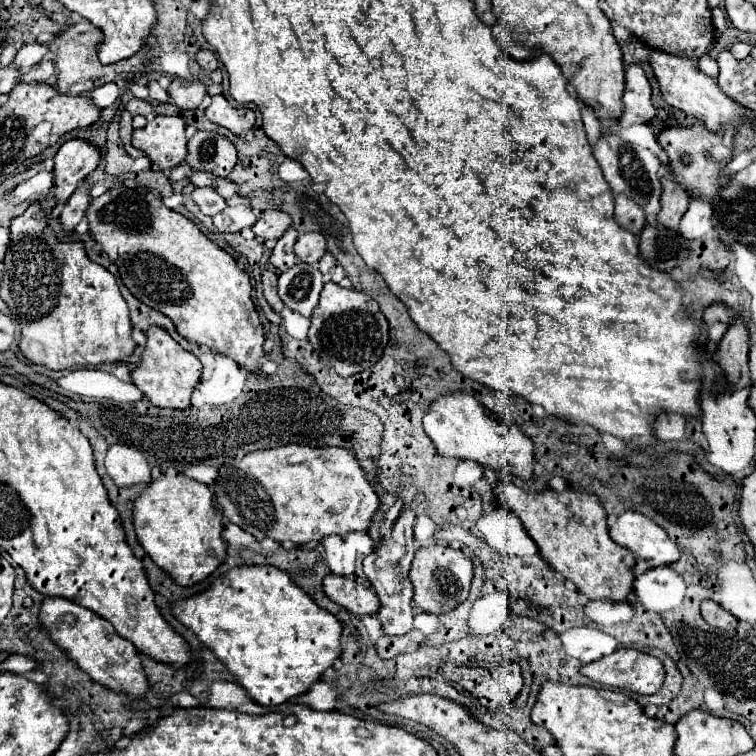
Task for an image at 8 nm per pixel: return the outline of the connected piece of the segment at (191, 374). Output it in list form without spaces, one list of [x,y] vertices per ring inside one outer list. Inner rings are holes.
[[[151,327],[147,331],[147,347],[143,349],[139,367],[131,373],[131,381],[157,407],[187,409],[191,405],[191,393],[195,385],[201,381],[201,373],[203,373],[203,365],[193,353],[185,351],[165,329]]]

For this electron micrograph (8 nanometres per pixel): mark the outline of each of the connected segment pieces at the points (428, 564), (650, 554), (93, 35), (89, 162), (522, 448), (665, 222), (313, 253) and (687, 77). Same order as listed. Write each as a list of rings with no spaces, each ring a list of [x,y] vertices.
[[[431,545],[431,547],[423,547],[417,551],[409,577],[415,587],[413,603],[421,607],[425,613],[441,615],[445,611],[455,609],[459,603],[467,599],[471,579],[473,579],[473,565],[463,555],[463,551],[455,551],[451,547],[441,547],[441,545]]]
[[[625,511],[619,515],[615,525],[609,529],[609,535],[615,543],[635,553],[635,575],[641,575],[651,567],[671,565],[681,557],[669,535],[659,525],[655,525],[655,521],[643,517],[637,511]]]
[[[79,19],[77,23],[63,29],[49,43],[49,49],[53,53],[53,63],[55,63],[55,69],[57,69],[55,89],[59,93],[67,93],[67,87],[71,87],[71,83],[81,83],[81,81],[111,83],[111,81],[117,81],[121,77],[121,83],[129,83],[131,79],[135,79],[137,73],[143,71],[143,51],[139,51],[137,55],[133,55],[127,61],[121,61],[121,63],[115,63],[115,65],[101,65],[99,57],[97,57],[97,45],[101,43],[99,39],[101,39],[101,31],[97,31],[91,23],[87,23],[87,19]]]
[[[71,139],[61,145],[53,157],[53,195],[55,203],[65,203],[79,183],[97,167],[101,153],[83,139]]]
[[[451,393],[447,397],[439,397],[431,403],[429,411],[423,417],[425,433],[435,443],[441,457],[455,459],[471,459],[483,467],[491,467],[495,471],[511,473],[523,481],[533,481],[533,443],[521,433],[519,427],[507,425],[489,415],[489,411],[479,405],[477,399],[471,399],[469,393]]]
[[[669,177],[661,179],[661,183],[663,195],[661,195],[661,213],[657,215],[657,221],[667,229],[677,231],[679,221],[689,207],[689,195],[685,193],[683,187],[679,187],[679,183],[675,183]]]
[[[305,233],[295,243],[295,257],[303,263],[315,265],[327,251],[327,241],[321,233]]]
[[[651,49],[649,63],[651,63],[651,69],[653,69],[657,81],[659,81],[663,99],[669,105],[685,111],[687,115],[691,115],[695,119],[701,119],[701,123],[705,123],[707,129],[717,131],[717,129],[725,127],[727,133],[733,133],[735,127],[739,125],[739,121],[747,115],[747,111],[741,109],[733,99],[729,99],[719,89],[719,85],[715,83],[715,79],[711,79],[705,73],[701,73],[691,59],[683,59],[683,57],[673,55],[673,53]]]

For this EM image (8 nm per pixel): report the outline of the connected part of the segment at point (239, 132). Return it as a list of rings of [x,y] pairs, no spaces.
[[[223,95],[213,97],[205,115],[209,121],[229,129],[237,137],[243,137],[243,133],[255,129],[255,113],[245,107],[233,107]]]

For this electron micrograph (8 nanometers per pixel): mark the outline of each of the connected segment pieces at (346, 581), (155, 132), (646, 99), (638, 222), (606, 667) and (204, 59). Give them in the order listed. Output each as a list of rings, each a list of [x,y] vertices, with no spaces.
[[[327,575],[323,581],[323,589],[331,601],[345,607],[349,613],[357,617],[375,615],[379,611],[379,599],[375,591],[365,589],[353,577]]]
[[[157,115],[143,129],[133,131],[131,145],[141,149],[159,171],[169,171],[187,155],[185,123],[181,117]]]
[[[629,65],[625,69],[625,111],[619,119],[621,127],[635,123],[651,123],[655,119],[655,107],[651,103],[651,85],[645,77],[645,71],[639,65]]]
[[[619,195],[615,199],[615,221],[623,229],[633,231],[633,235],[639,235],[639,231],[645,227],[641,207],[635,207],[635,203],[631,199],[627,199],[625,195]]]
[[[617,649],[611,655],[595,661],[595,663],[581,665],[579,671],[581,671],[581,675],[589,677],[591,681],[597,681],[597,683],[607,685],[607,687],[633,691],[633,693],[639,693],[639,695],[651,695],[651,693],[659,691],[659,687],[663,685],[663,679],[665,679],[665,671],[663,671],[661,661],[647,655],[647,653],[635,651],[635,649]]]
[[[199,51],[199,53],[197,53],[197,63],[199,63],[199,67],[201,67],[203,71],[207,71],[207,73],[219,69],[219,61],[217,61],[217,57],[215,57],[213,51]]]

